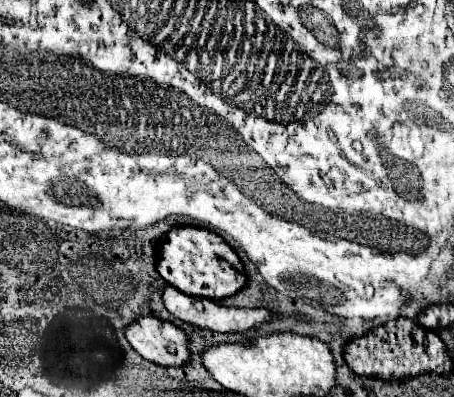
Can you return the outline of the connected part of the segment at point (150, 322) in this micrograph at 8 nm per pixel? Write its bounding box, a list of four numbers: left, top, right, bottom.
[126,316,190,366]

